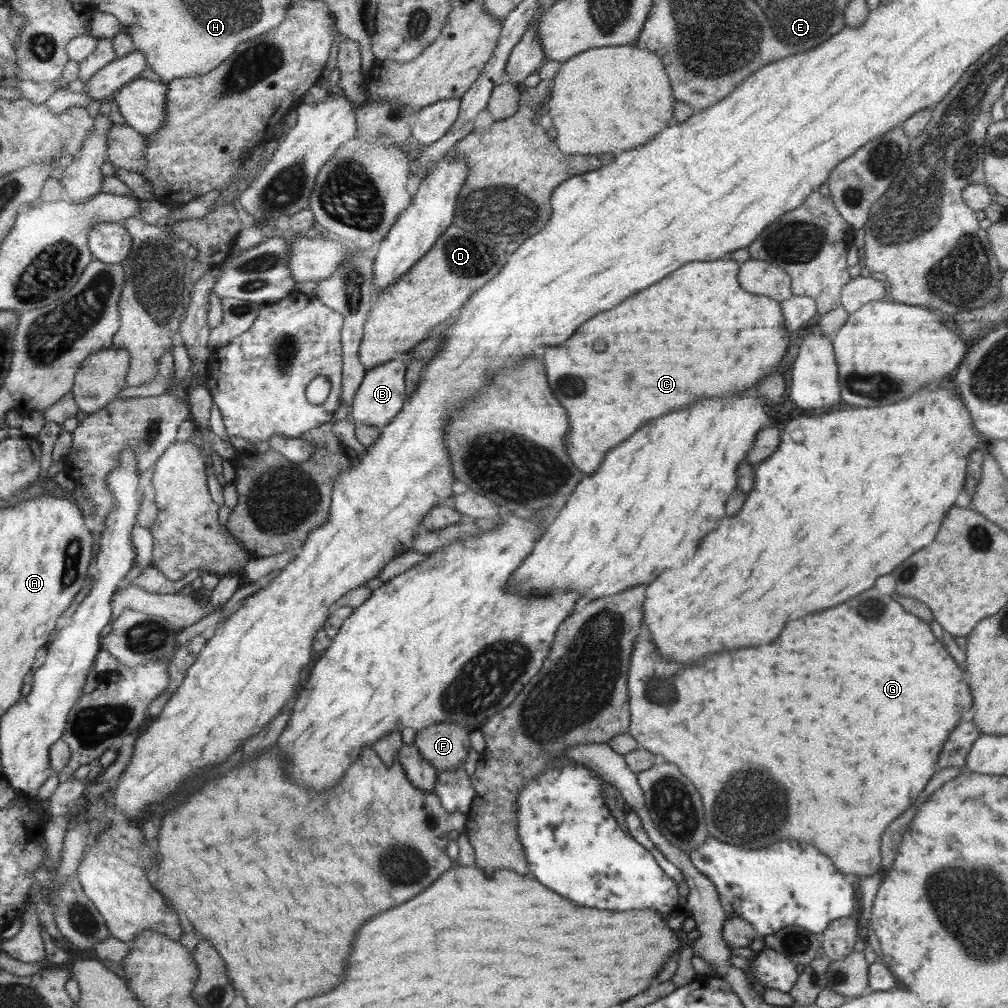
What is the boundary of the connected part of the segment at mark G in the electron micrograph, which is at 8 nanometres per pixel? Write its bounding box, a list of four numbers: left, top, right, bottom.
[628,588,972,876]

